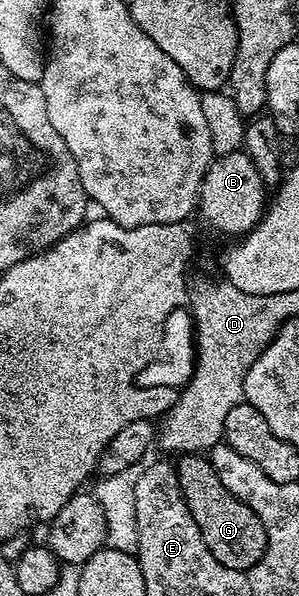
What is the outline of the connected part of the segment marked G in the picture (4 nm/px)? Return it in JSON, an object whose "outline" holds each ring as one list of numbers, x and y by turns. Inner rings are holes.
{"outline":[[189,453,178,458,177,470,181,495,201,531,205,546,223,567,229,570,246,570,262,559,267,547,267,533,258,515,231,495,214,473,214,468,206,456]]}

